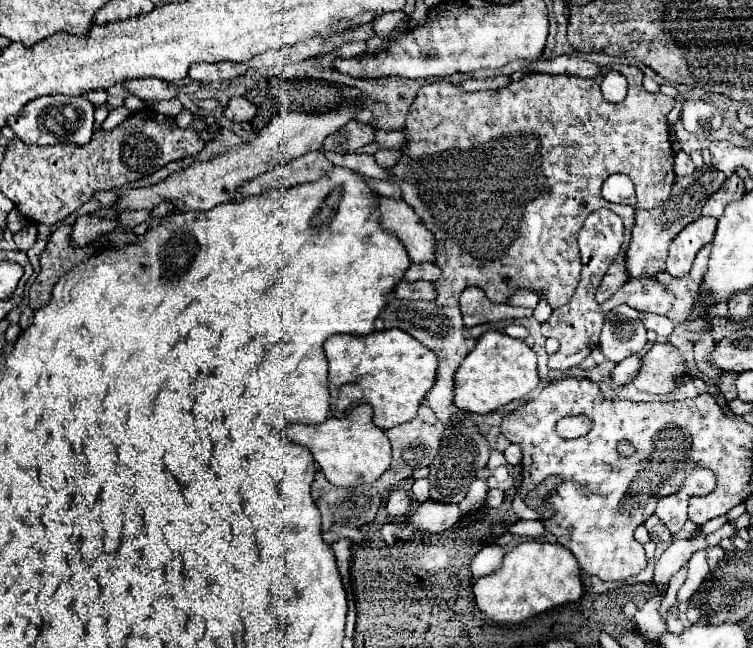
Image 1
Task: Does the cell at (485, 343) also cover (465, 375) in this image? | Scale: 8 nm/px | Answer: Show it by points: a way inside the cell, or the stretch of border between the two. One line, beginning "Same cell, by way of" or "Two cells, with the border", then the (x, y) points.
Same cell, by way of (465, 371)

